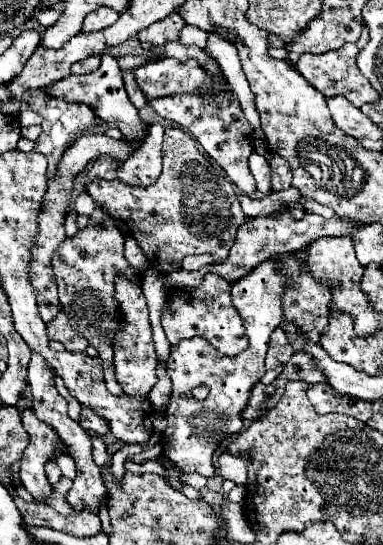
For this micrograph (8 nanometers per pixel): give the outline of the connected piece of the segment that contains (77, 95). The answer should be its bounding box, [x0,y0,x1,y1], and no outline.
[47,54,147,144]

